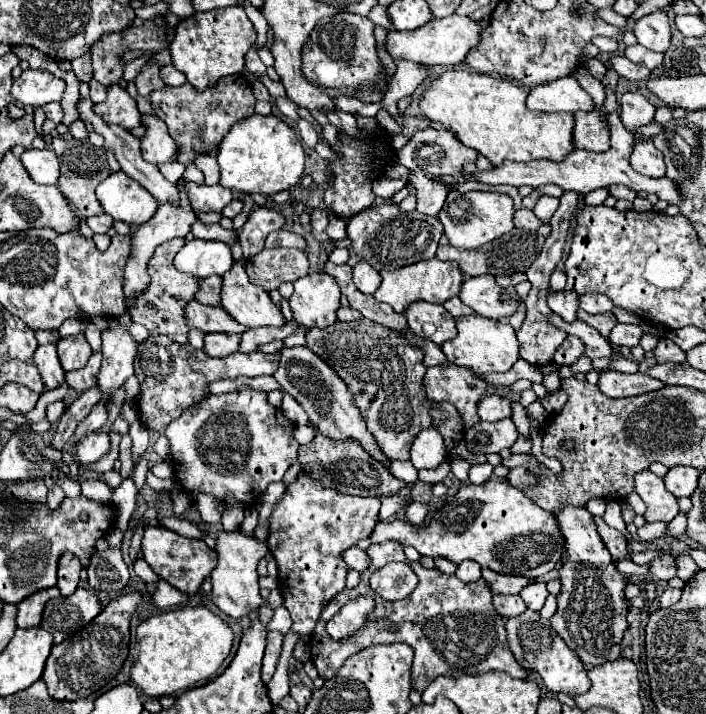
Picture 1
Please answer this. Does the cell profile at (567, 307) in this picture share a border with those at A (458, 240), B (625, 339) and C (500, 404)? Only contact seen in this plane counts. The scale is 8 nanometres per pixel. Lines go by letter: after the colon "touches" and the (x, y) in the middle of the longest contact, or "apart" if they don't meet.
A: apart
B: apart
C: apart

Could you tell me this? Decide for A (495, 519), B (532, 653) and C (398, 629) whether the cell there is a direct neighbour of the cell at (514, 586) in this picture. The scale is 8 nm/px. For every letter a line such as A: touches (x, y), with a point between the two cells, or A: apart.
A: touches (508, 574)
B: apart
C: touches (487, 585)

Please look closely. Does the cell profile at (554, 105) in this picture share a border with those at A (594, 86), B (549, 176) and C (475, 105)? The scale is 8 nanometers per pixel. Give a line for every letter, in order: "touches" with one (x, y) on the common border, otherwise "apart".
A: touches (584, 89)
B: apart
C: touches (543, 112)

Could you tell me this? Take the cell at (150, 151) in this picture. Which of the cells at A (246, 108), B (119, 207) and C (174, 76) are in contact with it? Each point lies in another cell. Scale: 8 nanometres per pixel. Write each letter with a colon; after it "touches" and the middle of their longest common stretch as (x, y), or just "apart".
A: touches (169, 133)
B: apart
C: apart

